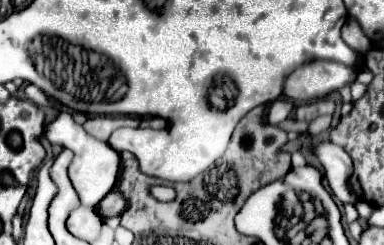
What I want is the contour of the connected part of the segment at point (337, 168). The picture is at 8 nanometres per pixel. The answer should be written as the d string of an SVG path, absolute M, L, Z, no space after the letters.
M319 143L315 153L325 167L325 175L335 197L341 203L355 203L357 197L349 189L349 177L353 175L353 159L349 153L335 143Z

